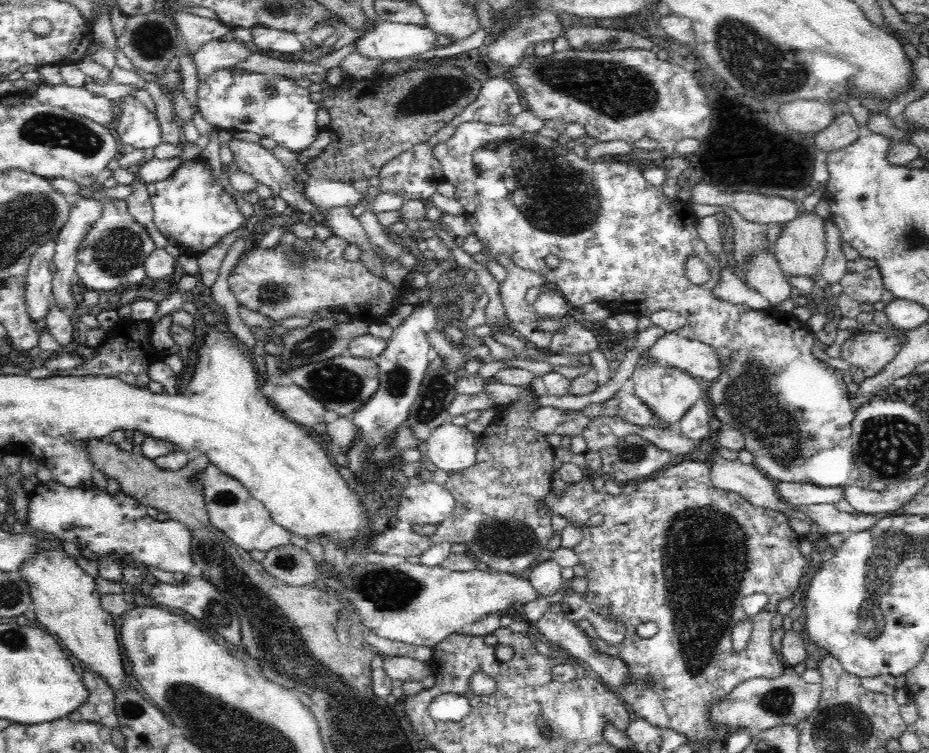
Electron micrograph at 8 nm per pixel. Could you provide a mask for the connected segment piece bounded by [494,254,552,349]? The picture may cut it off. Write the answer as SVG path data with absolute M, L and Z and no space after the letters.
M498 254L494 259L507 271L505 280L499 284L499 295L508 319L512 321L511 332L538 348L548 349L552 342L552 332L540 328L536 313L525 301L528 289L544 286L547 283L545 278L537 276L532 270L514 266L507 254Z

